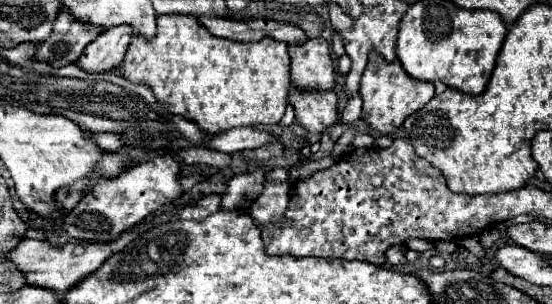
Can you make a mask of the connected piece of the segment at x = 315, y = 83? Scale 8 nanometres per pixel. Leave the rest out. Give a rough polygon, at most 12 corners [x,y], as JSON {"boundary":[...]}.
{"boundary":[[323,37],[289,45],[290,81],[333,89],[335,69]]}

